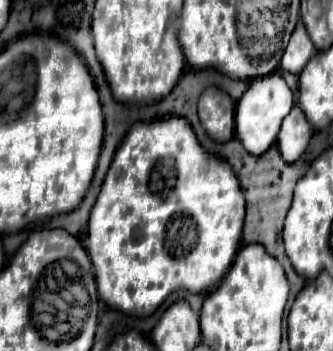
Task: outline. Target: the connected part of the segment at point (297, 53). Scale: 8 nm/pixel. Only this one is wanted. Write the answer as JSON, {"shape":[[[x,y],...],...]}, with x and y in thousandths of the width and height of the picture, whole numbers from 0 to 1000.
{"shape":[[[907,66],[889,71],[877,105],[871,105],[871,123],[853,145],[853,162],[841,174],[841,191],[877,214],[895,214],[919,179],[931,174],[931,162],[949,151],[931,105],[919,105],[919,83]]]}

